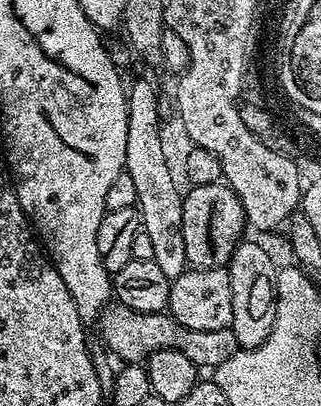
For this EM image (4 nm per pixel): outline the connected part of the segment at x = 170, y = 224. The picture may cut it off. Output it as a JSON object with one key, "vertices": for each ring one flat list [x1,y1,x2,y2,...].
{"vertices":[[138,79,128,87,128,121,125,172,137,188,136,207,141,228,153,244,154,259,169,280,177,278,188,267,186,243,182,236,183,194,168,167,160,131,160,103,155,87,146,79]]}

